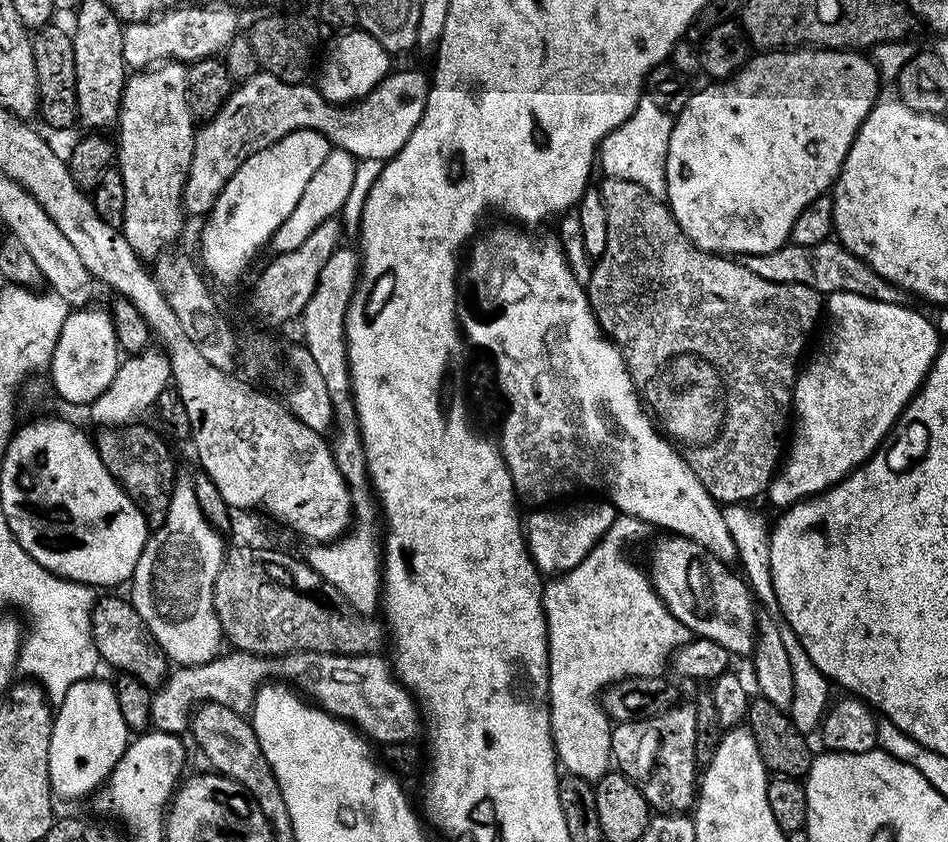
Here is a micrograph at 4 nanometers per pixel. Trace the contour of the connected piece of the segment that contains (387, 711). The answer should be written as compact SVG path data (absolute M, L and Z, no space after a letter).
M231 651L230 655L222 654L205 664L176 666L169 671L165 681L152 693L151 727L158 732L175 732L184 734L189 731L194 709L202 704L218 702L240 715L247 715L256 700L257 690L268 679L277 678L292 683L305 697L325 712L346 720L365 737L382 746L392 743L413 741L422 724L422 716L415 697L399 680L396 679L391 663L382 654L364 654L348 656L342 654L295 652L295 654L266 657L240 651Z

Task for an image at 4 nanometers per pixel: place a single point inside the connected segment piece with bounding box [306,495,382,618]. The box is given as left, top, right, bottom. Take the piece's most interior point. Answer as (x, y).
(353, 564)

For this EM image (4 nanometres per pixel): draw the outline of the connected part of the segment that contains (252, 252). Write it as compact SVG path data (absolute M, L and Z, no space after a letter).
M299 131L246 158L246 162L238 166L234 178L226 182L216 205L203 221L204 229L200 232L199 259L213 281L232 284L243 278L260 247L263 244L265 247L275 231L290 217L306 184L329 153L330 143L322 134Z

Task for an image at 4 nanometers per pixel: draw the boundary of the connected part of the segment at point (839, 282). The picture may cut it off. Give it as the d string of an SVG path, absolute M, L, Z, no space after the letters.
M836 238L818 242L818 246L798 246L789 242L778 250L770 250L766 254L745 256L742 262L751 272L758 274L758 278L766 278L766 282L810 286L821 294L833 292L858 294L874 302L904 304L906 300L906 293L902 289L894 287L886 278L882 278L882 274L878 274L869 264L862 262L862 258L854 255Z

